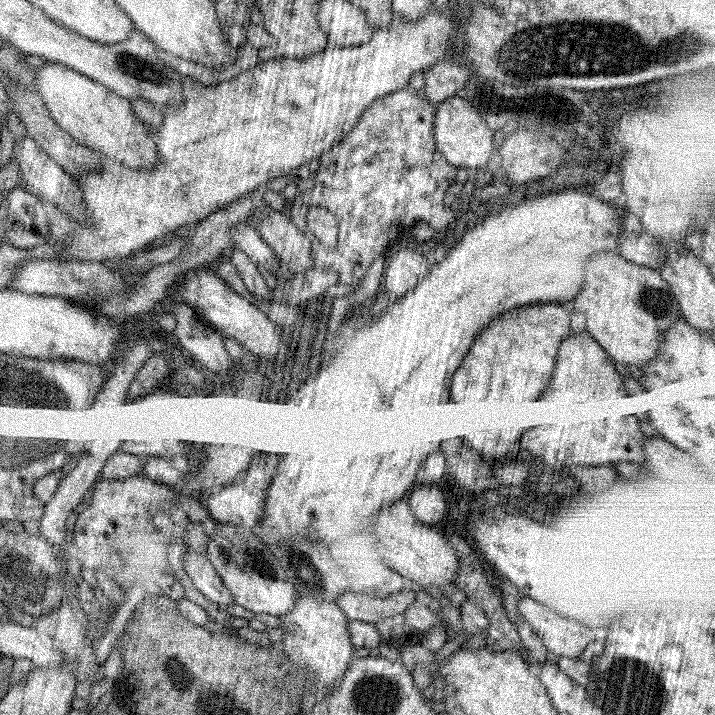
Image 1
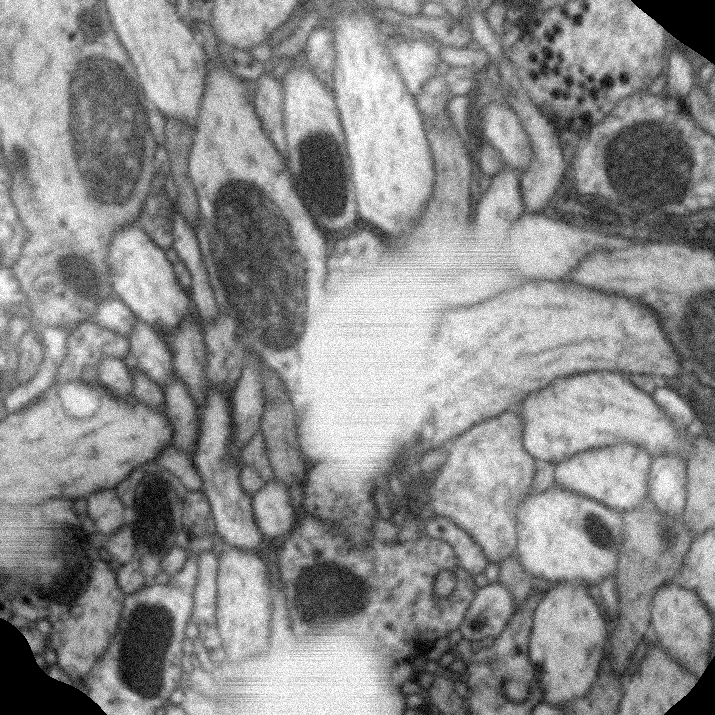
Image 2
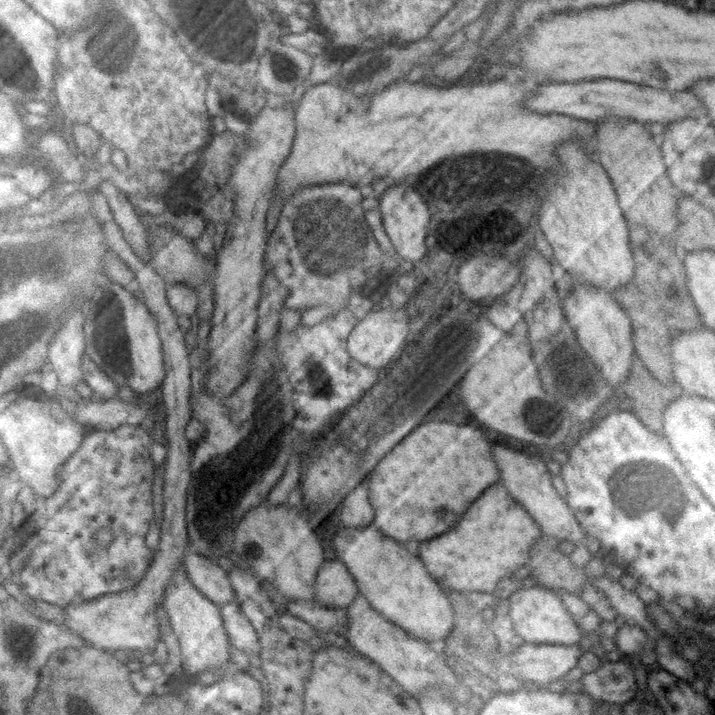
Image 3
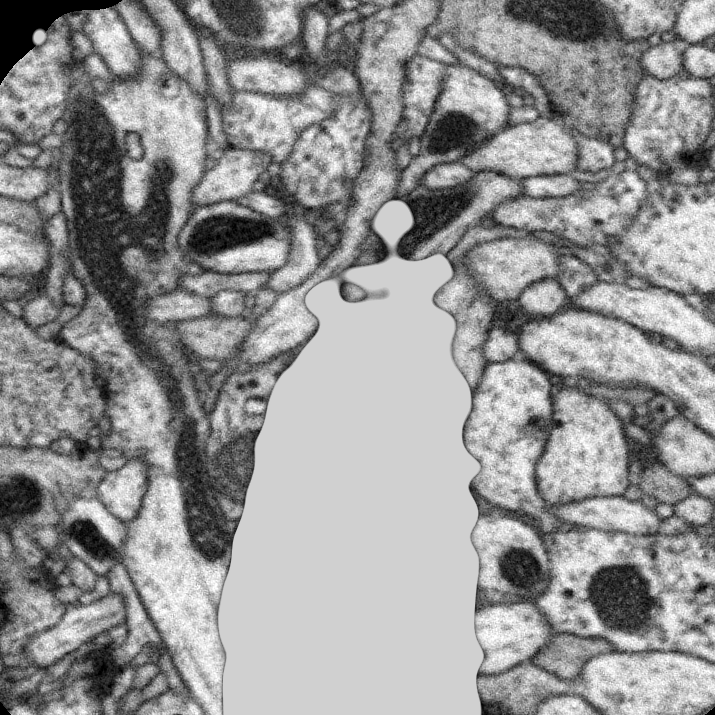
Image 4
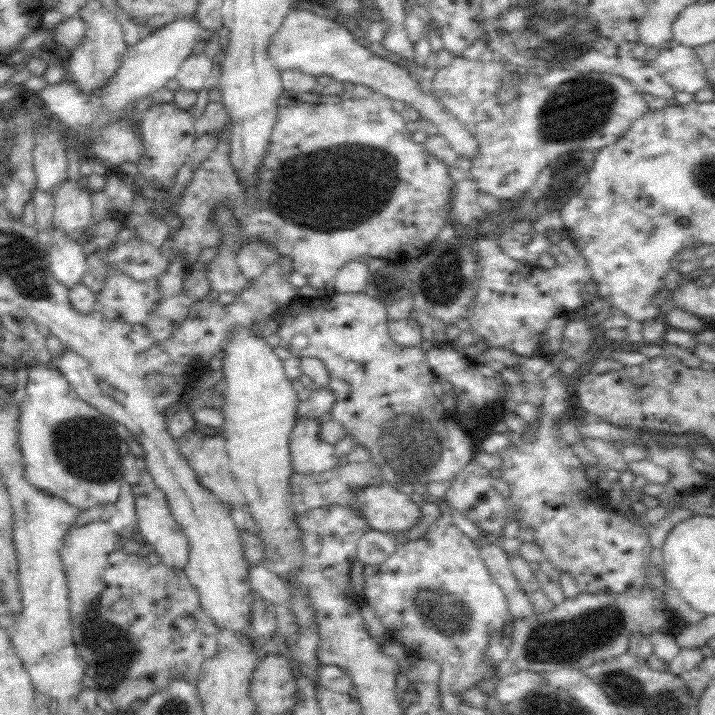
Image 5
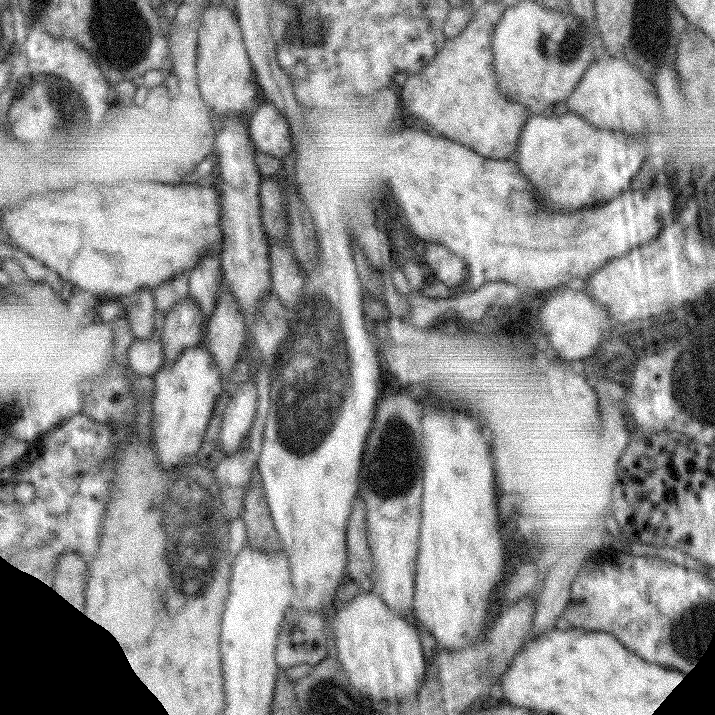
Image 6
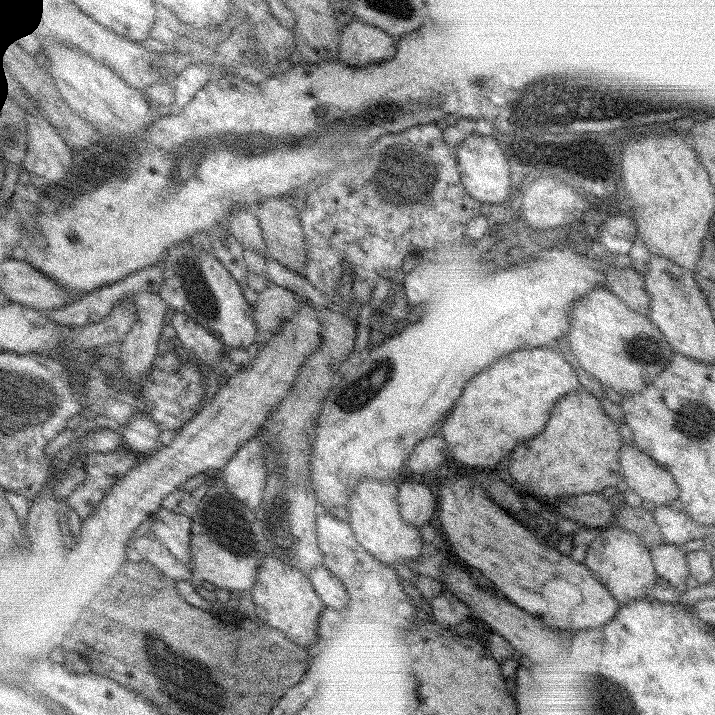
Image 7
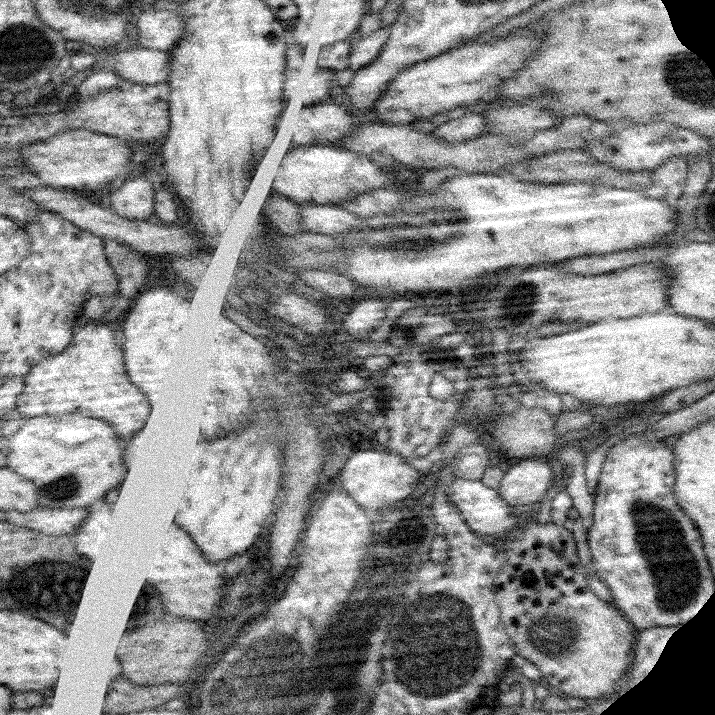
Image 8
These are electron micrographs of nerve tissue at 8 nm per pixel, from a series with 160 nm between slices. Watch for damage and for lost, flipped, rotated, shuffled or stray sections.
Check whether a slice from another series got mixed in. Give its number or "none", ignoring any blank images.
5

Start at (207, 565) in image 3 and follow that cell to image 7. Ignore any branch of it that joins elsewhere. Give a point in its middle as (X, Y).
(245, 476)

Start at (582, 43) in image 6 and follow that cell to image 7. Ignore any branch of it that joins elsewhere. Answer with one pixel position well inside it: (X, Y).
(620, 347)

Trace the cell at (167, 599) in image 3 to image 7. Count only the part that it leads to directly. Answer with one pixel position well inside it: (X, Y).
(286, 601)

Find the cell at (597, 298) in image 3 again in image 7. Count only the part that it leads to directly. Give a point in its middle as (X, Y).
(676, 308)

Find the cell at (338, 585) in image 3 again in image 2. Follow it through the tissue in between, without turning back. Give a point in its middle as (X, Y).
(273, 514)

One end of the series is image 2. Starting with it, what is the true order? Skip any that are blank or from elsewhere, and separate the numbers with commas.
2, 6, 8, 1, 7, 4, 3

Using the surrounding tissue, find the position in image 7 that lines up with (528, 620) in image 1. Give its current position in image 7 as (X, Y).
(509, 632)

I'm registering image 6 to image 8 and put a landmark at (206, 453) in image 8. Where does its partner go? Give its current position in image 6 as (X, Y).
(516, 159)

